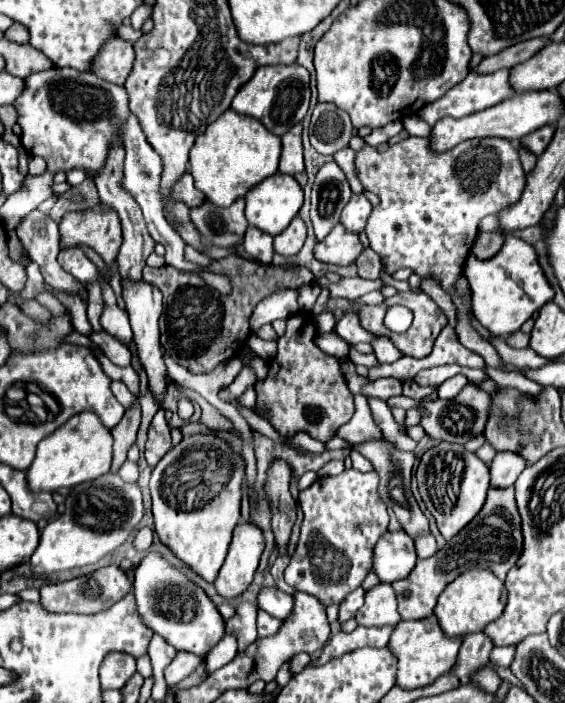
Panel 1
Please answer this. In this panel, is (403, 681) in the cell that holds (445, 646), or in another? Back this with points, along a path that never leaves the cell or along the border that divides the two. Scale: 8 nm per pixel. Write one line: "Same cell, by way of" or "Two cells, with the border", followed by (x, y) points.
Same cell, by way of (412, 673)

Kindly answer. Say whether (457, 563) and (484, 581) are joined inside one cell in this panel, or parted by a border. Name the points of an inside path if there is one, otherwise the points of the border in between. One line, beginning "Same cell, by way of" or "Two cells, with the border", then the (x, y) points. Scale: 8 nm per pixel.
Two cells, with the border (433, 615), (438, 598), (446, 589), (446, 586), (468, 570), (489, 570), (498, 580), (505, 581)

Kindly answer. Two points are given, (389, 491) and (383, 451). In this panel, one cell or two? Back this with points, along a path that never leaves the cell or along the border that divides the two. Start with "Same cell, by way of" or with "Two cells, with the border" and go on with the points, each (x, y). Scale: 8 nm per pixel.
Same cell, by way of (384, 473)

